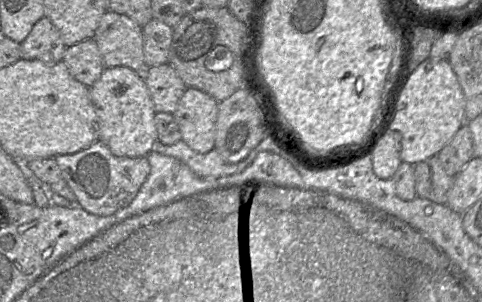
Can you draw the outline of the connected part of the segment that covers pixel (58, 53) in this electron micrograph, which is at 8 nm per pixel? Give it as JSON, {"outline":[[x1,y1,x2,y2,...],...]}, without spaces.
{"outline":[[46,16,36,22,21,43,21,58,56,64,63,60,66,46,60,32]]}

